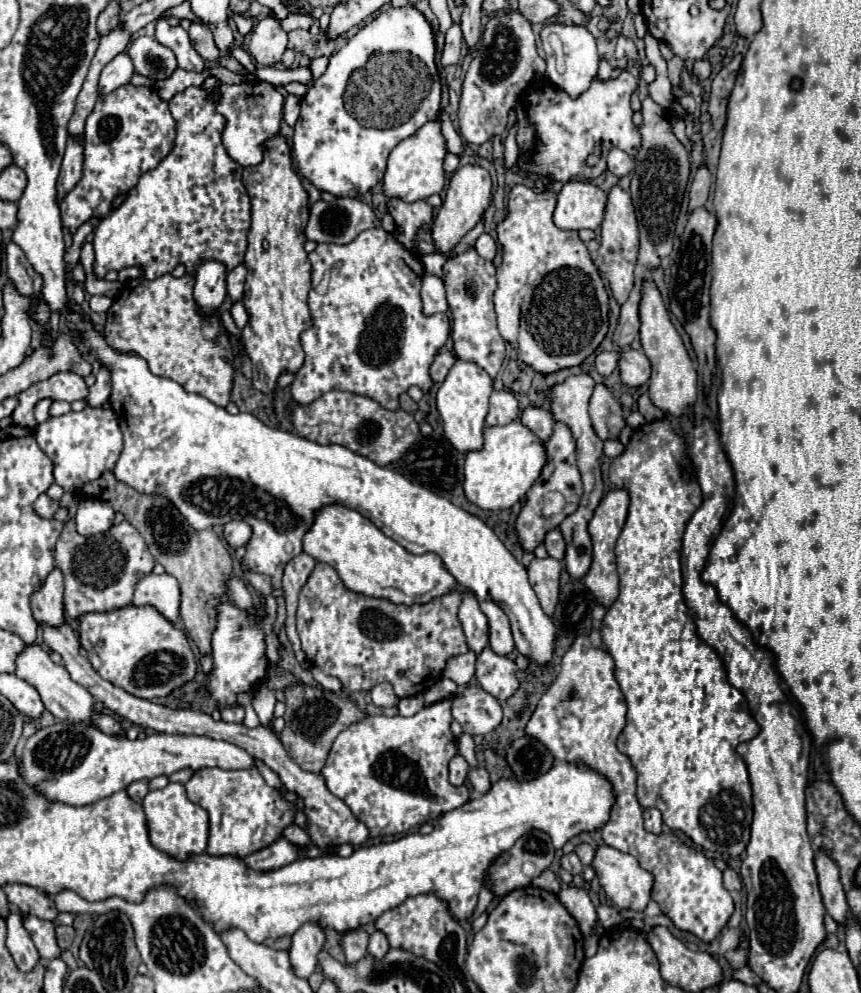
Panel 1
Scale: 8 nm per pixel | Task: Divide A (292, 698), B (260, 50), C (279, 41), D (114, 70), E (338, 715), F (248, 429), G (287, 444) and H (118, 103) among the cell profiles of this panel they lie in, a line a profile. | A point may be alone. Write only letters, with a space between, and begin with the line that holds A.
A E
B C
D
F G
H

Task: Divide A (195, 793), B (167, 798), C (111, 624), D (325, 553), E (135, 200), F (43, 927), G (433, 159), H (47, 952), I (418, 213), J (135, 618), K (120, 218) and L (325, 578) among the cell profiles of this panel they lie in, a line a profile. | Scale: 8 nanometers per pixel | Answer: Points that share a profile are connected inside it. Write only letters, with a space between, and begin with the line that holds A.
A
B
C J
D
E K
F H
G
I
L

